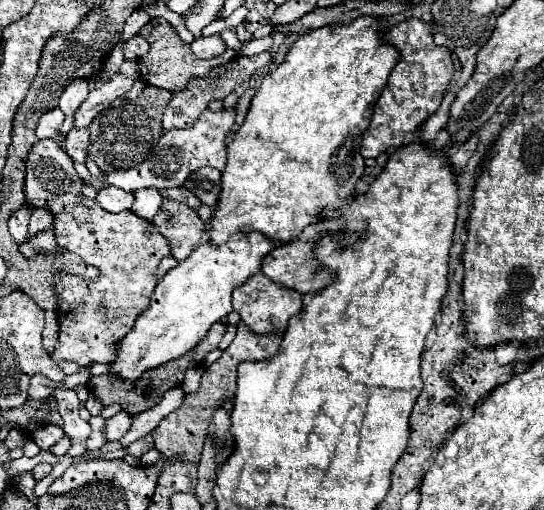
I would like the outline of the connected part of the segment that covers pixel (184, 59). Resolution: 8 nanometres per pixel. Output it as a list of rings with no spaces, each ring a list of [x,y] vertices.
[[[150,19],[142,29],[140,29],[140,35],[150,43],[150,51],[138,59],[138,67],[140,67],[140,75],[142,79],[148,83],[148,85],[156,85],[156,87],[162,87],[162,89],[168,89],[168,91],[176,91],[176,89],[184,89],[186,83],[194,77],[204,77],[204,73],[208,73],[212,67],[217,67],[224,63],[227,63],[233,59],[237,52],[233,49],[227,49],[221,56],[202,60],[198,57],[194,57],[194,53],[190,51],[190,45],[186,45],[176,29],[164,21],[164,19]]]

